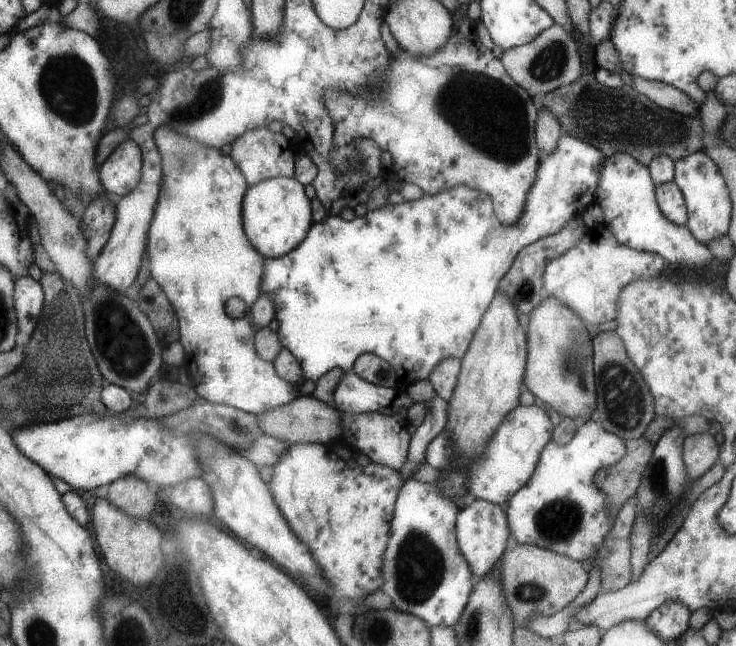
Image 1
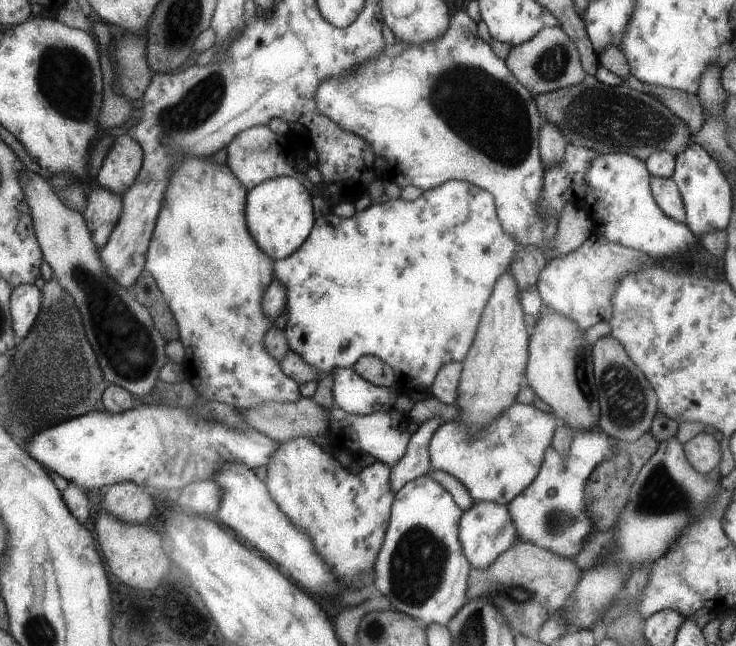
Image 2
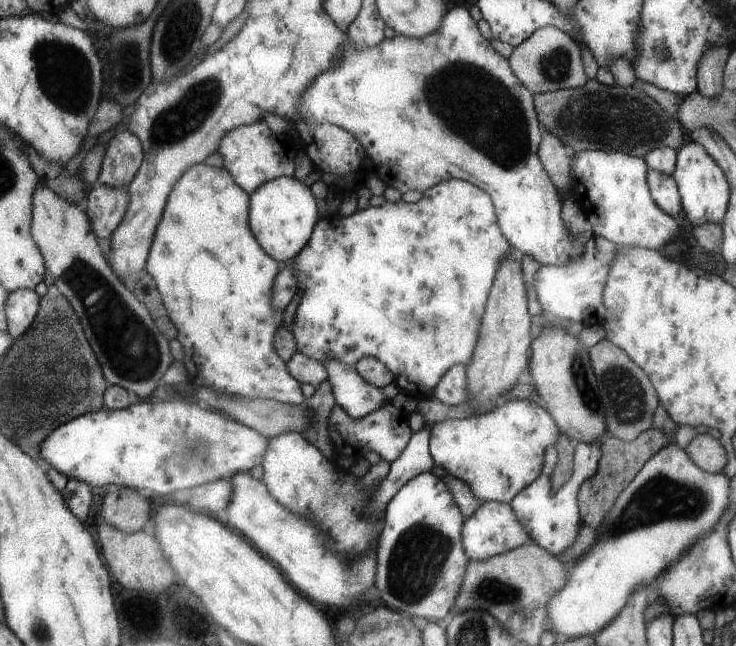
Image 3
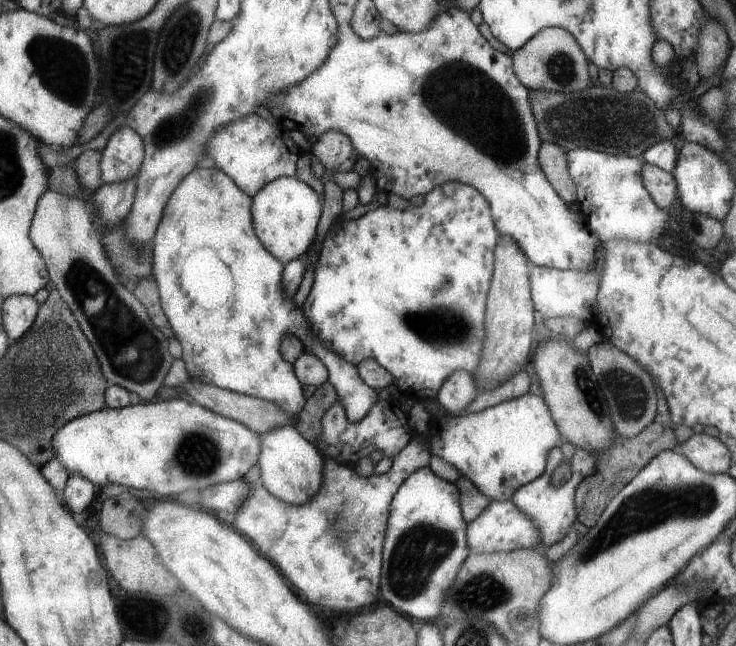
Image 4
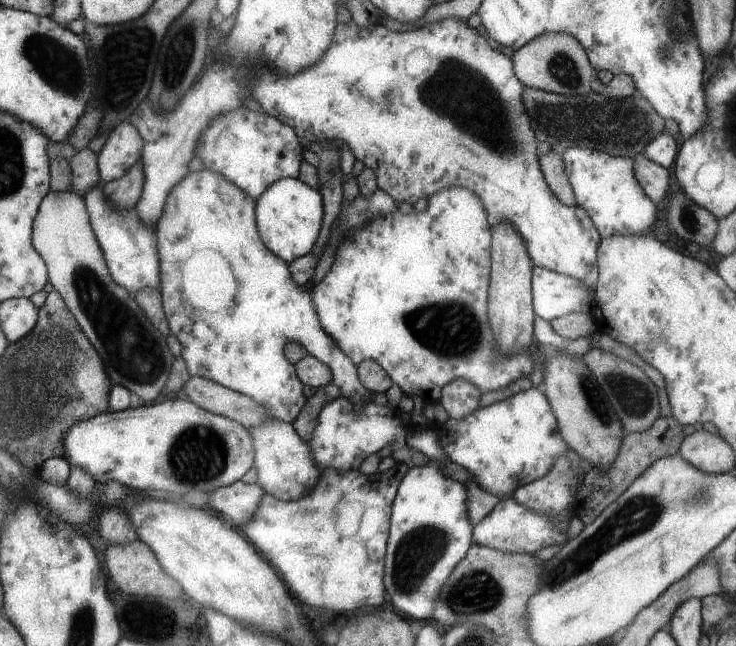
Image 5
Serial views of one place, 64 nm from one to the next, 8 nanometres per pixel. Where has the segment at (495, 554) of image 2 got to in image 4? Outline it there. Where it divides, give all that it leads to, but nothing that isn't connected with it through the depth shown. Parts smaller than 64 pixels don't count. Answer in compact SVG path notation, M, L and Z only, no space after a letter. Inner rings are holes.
M511 500L490 501L474 520L467 523L467 541L471 552L509 553L516 549L541 547L539 527Z

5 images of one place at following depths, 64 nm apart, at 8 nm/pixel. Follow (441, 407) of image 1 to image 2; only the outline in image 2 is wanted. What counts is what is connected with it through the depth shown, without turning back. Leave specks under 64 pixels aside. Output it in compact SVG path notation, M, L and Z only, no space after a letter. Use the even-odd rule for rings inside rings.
M438 415L428 418L419 424L418 430L411 434L407 454L398 465L391 467L391 489L398 492L407 482L419 476L426 475L432 470L430 457L430 444L436 431L445 423Z

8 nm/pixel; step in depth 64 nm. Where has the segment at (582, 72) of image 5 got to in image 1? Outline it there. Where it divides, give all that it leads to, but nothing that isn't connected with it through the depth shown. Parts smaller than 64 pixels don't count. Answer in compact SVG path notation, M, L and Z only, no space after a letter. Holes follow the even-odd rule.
M558 23L543 30L534 41L505 50L501 59L508 74L527 90L532 98L540 92L550 93L555 88L575 81L584 71L576 38Z

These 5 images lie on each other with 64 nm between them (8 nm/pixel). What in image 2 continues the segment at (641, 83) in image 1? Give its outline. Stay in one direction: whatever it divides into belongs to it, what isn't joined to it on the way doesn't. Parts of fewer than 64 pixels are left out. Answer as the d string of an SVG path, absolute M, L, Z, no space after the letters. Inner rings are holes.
M660 85L648 86L652 96L658 98L675 115L679 115L684 122L687 122L693 133L699 130L703 123L703 108L696 95Z

